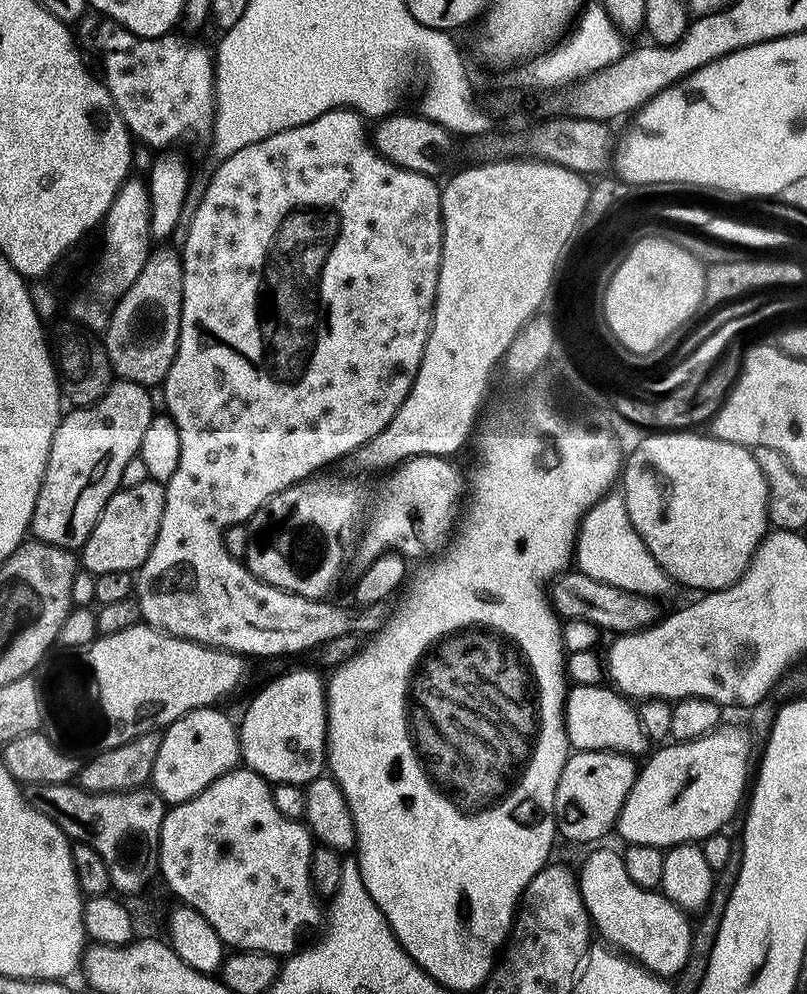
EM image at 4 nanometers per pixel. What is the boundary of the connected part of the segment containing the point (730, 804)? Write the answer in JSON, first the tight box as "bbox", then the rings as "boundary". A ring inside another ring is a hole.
{"bbox":[615,726,754,850],"boundary":[[[721,726],[697,740],[668,742],[657,748],[660,749],[656,753],[653,751],[643,761],[645,764],[639,765],[634,786],[616,820],[615,835],[620,835],[625,845],[641,844],[667,850],[675,844],[703,842],[706,837],[721,831],[725,827],[723,824],[735,814],[740,799],[742,804],[746,796],[746,785],[750,780],[748,759],[752,753],[754,756],[749,733],[743,727],[740,729]]]}

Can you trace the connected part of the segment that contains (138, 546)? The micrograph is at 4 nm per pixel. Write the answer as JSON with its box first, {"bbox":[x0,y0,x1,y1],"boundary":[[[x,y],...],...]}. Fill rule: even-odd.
{"bbox":[78,480,166,577],"boundary":[[[146,480],[138,486],[121,487],[106,502],[90,538],[86,538],[83,548],[79,549],[78,560],[83,571],[98,577],[117,570],[135,573],[146,562],[158,530],[162,526],[162,514],[166,506],[165,485],[159,480]]]}

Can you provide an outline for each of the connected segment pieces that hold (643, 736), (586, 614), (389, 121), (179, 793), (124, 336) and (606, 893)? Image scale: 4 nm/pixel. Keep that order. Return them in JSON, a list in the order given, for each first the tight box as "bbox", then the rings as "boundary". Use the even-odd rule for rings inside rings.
[{"bbox":[564,683,650,758],"boundary":[[[603,683],[569,687],[564,698],[564,729],[569,745],[577,752],[621,752],[633,758],[643,757],[650,741],[646,730],[642,730],[639,711],[631,706],[619,692]]]},{"bbox":[548,570,659,634],"boundary":[[[565,570],[556,576],[548,586],[552,608],[561,619],[584,620],[597,629],[610,630],[612,634],[636,632],[659,619],[657,604],[651,597],[634,595],[632,592],[618,590],[608,583],[584,575],[579,570]]]},{"bbox":[370,110,457,178],"boundary":[[[400,110],[395,114],[377,119],[375,124],[370,132],[370,143],[390,162],[394,162],[406,170],[421,172],[424,176],[433,178],[443,177],[457,167],[457,137],[453,133],[447,132],[437,120],[428,120],[419,114],[411,116],[410,113]]]},{"bbox":[151,707,241,805],"boundary":[[[219,707],[195,708],[163,729],[158,758],[154,758],[151,787],[165,805],[181,804],[194,798],[210,782],[222,778],[241,763],[237,725]]]},{"bbox":[102,246,182,386],"boundary":[[[156,246],[149,251],[146,266],[142,266],[142,274],[134,278],[134,286],[126,290],[126,294],[113,310],[107,328],[102,333],[102,345],[112,361],[112,371],[119,379],[129,380],[145,386],[159,385],[170,370],[172,357],[176,354],[177,333],[172,332],[172,324],[168,319],[179,313],[182,302],[182,259],[181,253],[168,246]],[[152,312],[160,312],[164,321],[161,324],[147,324]]]},{"bbox":[576,846,693,978],"boundary":[[[598,846],[598,848],[592,851],[584,860],[580,872],[579,868],[576,874],[577,884],[579,886],[579,892],[582,894],[583,905],[586,906],[586,910],[588,912],[589,920],[592,921],[593,927],[597,932],[598,936],[602,936],[605,940],[603,940],[609,947],[620,951],[623,955],[630,957],[631,959],[636,960],[637,963],[643,965],[644,968],[648,969],[648,971],[655,973],[658,976],[663,976],[665,978],[672,978],[676,975],[679,975],[679,972],[682,970],[682,966],[686,964],[687,955],[690,954],[690,942],[692,941],[692,929],[693,925],[691,919],[688,920],[687,916],[689,916],[683,909],[677,907],[675,903],[667,895],[657,889],[649,889],[642,888],[638,886],[632,879],[630,879],[629,875],[626,872],[624,857],[617,850],[614,851],[610,848],[600,848],[604,846]]]}]

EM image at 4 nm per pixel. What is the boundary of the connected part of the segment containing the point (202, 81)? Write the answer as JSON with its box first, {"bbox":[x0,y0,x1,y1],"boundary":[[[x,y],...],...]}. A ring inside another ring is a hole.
{"bbox":[76,17,216,150],"boundary":[[[91,17],[82,20],[76,28],[79,45],[85,53],[92,52],[102,62],[102,79],[111,94],[116,109],[122,114],[128,131],[141,145],[152,150],[168,150],[187,136],[207,133],[214,119],[216,85],[214,83],[214,56],[200,44],[187,44],[175,40],[175,35],[142,37],[124,28],[108,17]]]}

